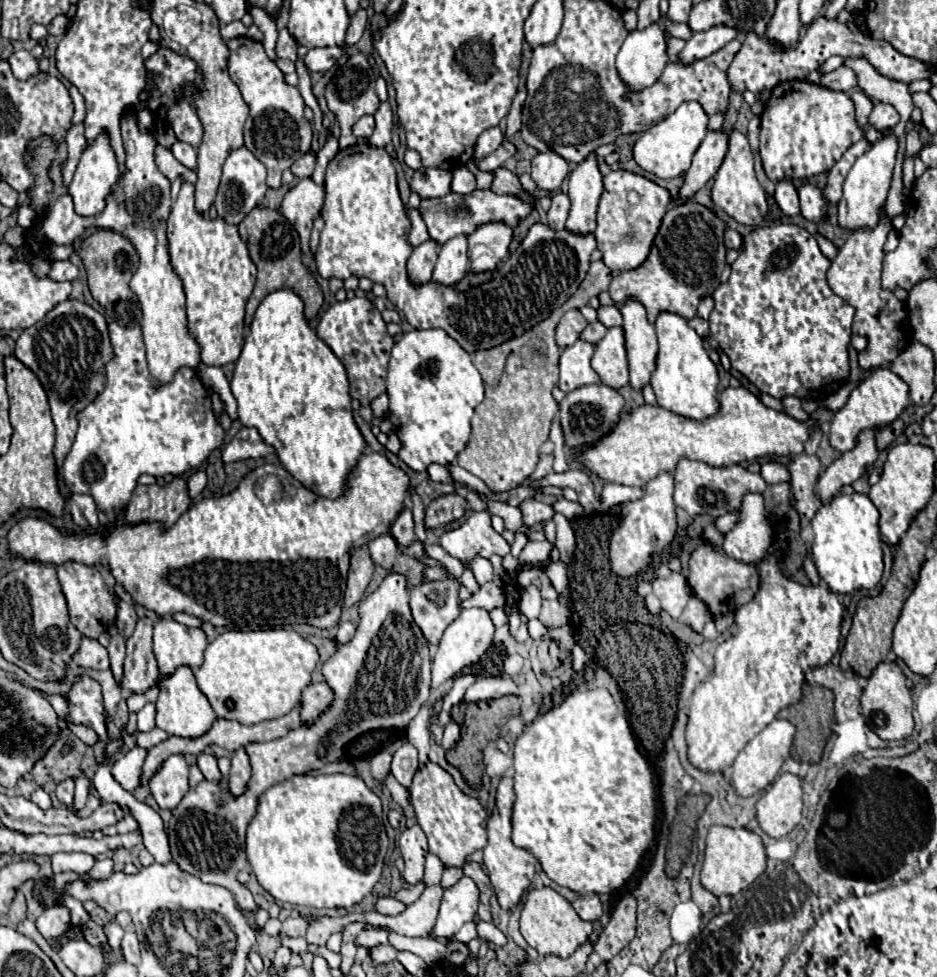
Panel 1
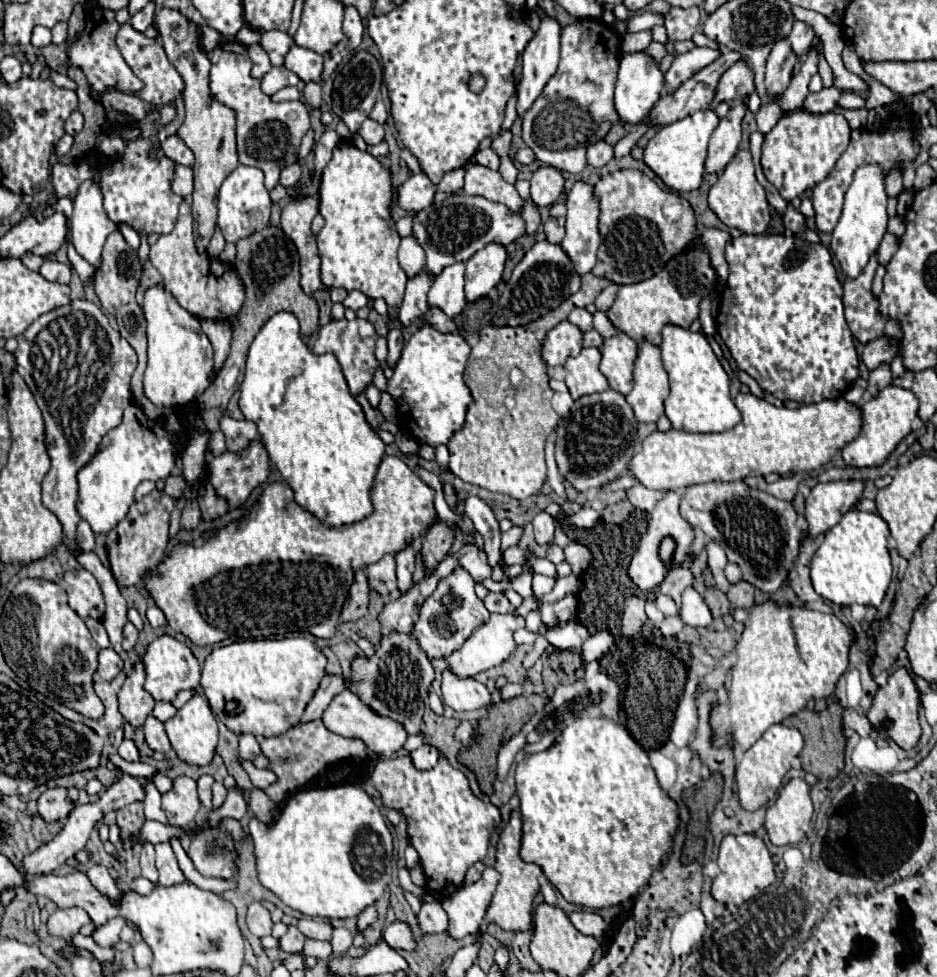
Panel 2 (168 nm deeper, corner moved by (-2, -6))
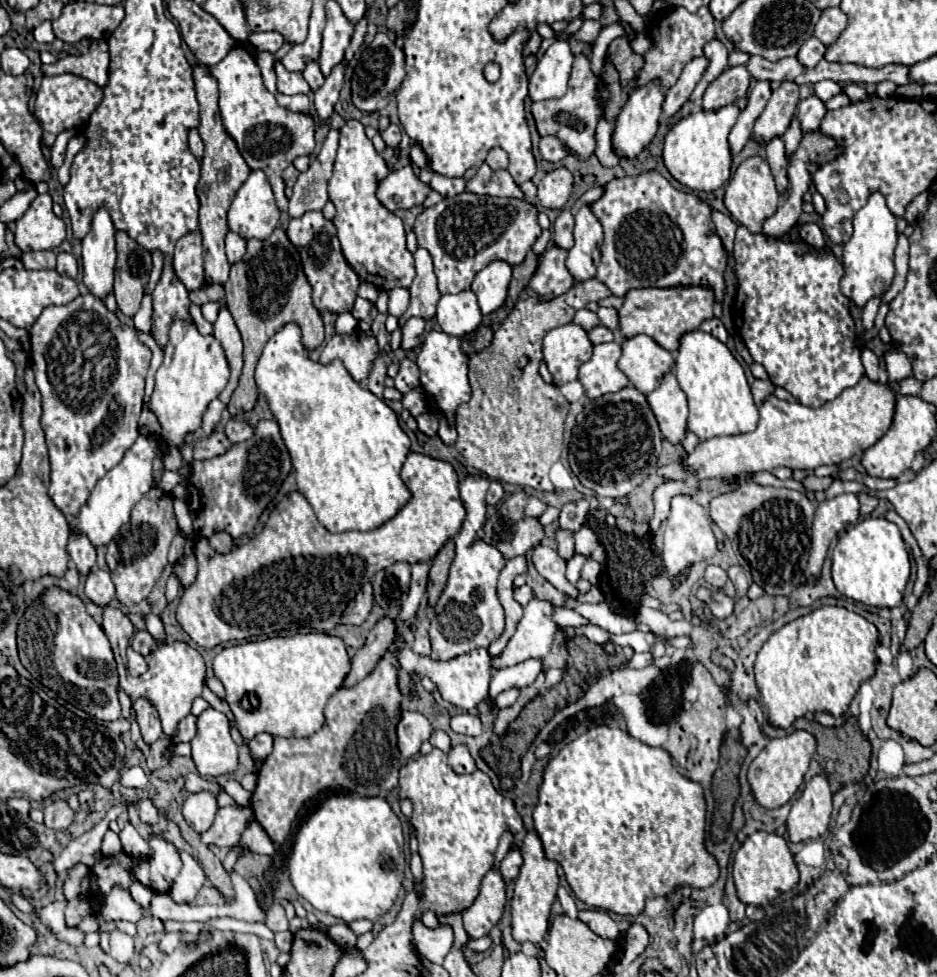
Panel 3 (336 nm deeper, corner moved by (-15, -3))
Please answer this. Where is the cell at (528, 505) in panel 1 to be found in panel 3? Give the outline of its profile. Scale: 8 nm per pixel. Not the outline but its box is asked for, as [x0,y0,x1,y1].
[556,529,574,561]

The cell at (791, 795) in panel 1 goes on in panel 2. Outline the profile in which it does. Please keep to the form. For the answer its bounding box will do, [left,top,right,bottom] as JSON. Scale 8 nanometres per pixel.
[765,778,813,844]

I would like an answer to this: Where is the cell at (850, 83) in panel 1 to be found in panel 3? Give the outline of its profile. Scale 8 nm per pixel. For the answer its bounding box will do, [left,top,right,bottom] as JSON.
[796,95,826,133]

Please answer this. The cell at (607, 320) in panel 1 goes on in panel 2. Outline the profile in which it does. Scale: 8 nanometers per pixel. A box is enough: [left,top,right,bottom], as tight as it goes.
[593,312,617,338]

